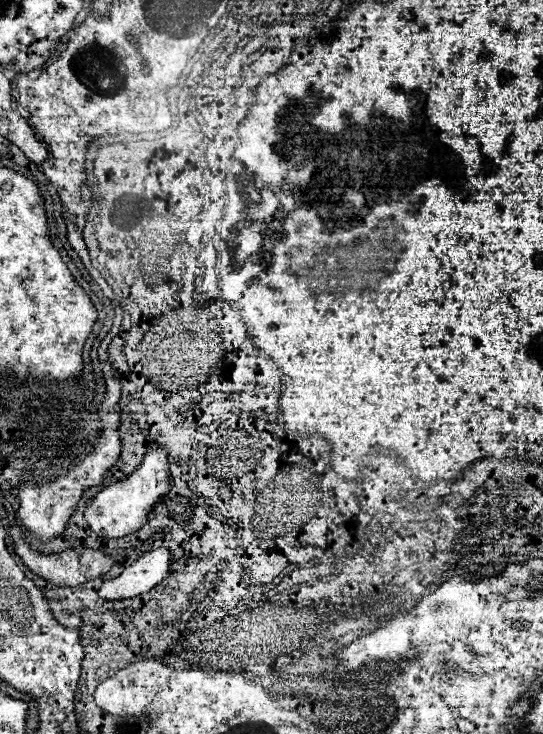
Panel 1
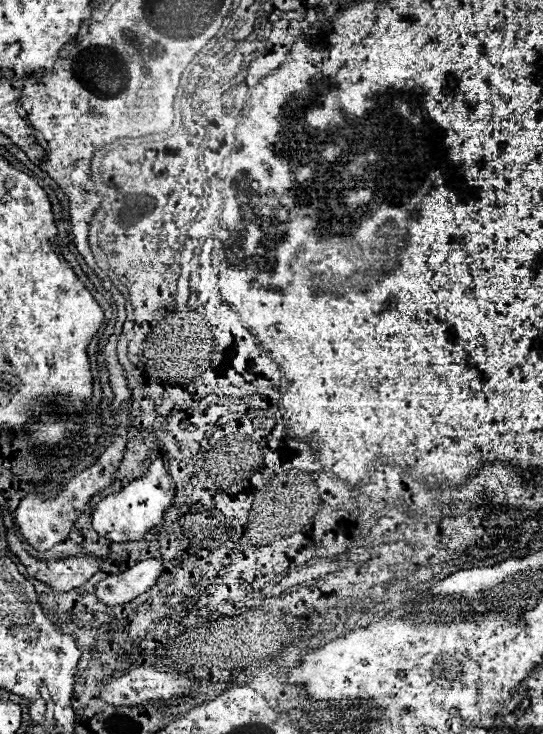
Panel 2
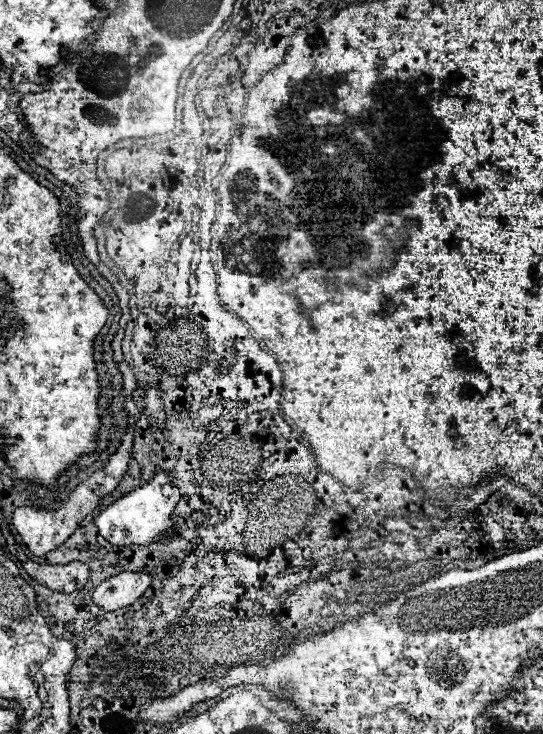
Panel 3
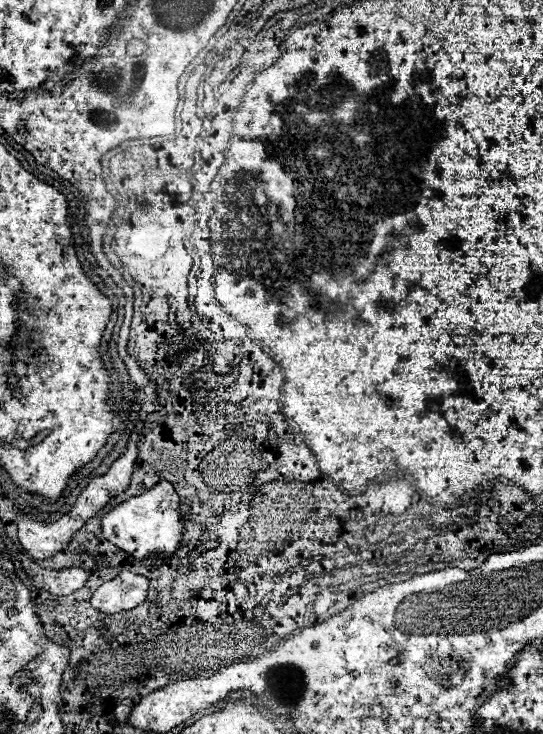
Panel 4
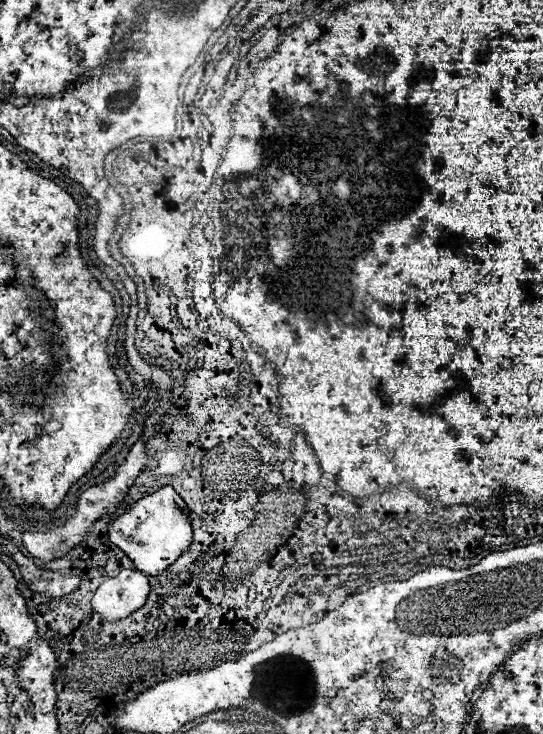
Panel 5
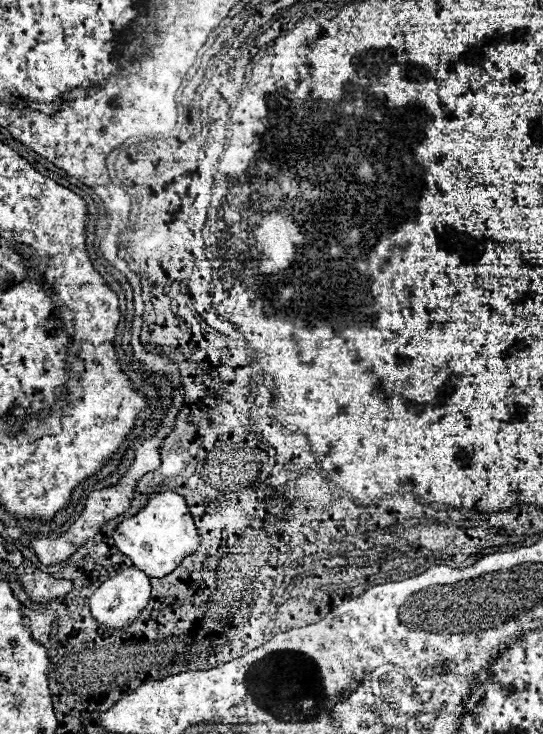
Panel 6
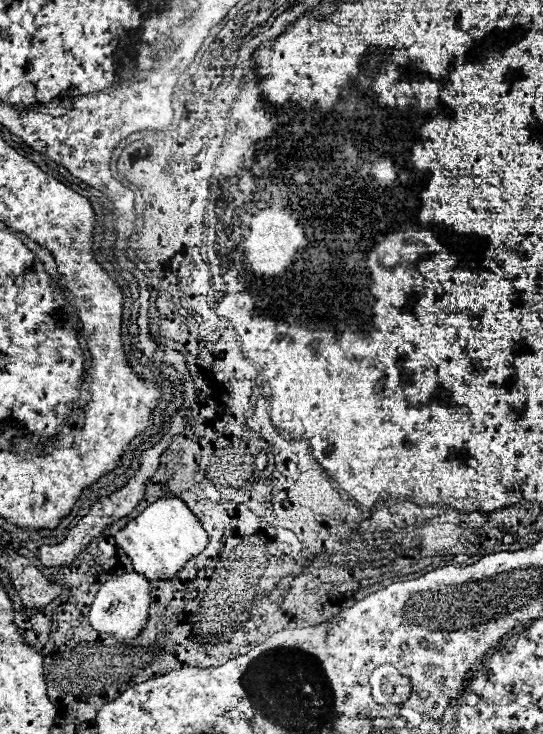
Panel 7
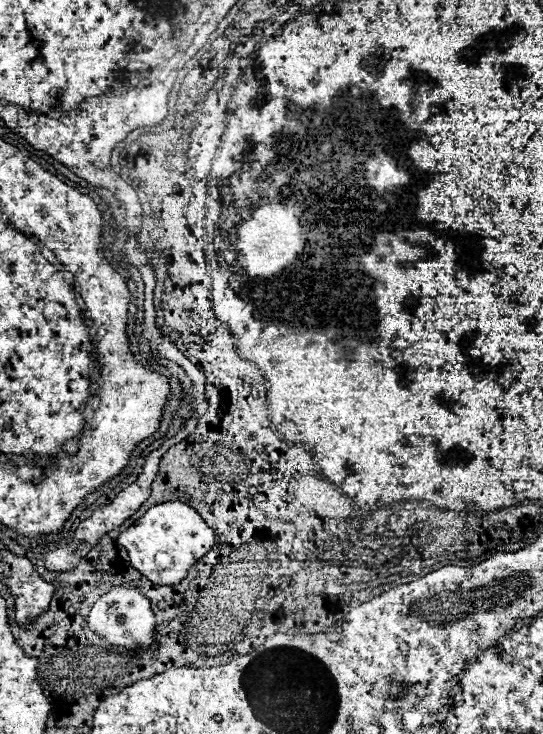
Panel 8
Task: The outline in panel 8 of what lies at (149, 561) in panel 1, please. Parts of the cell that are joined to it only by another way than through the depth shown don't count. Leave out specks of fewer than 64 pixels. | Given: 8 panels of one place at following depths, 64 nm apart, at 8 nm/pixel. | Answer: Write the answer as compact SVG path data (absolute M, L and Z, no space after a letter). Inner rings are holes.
M116 586L102 594L92 606L88 616L88 626L92 632L102 636L108 644L122 646L134 654L144 654L156 636L156 618L150 608L148 598L136 586Z

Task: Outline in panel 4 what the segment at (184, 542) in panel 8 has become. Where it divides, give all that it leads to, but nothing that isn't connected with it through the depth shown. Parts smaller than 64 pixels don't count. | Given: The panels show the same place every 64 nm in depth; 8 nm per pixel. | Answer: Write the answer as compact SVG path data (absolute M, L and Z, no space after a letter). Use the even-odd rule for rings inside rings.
M166 480L158 482L152 490L134 496L102 518L102 532L108 542L122 548L144 564L160 566L164 558L172 558L184 538L184 522L180 518L180 496Z

